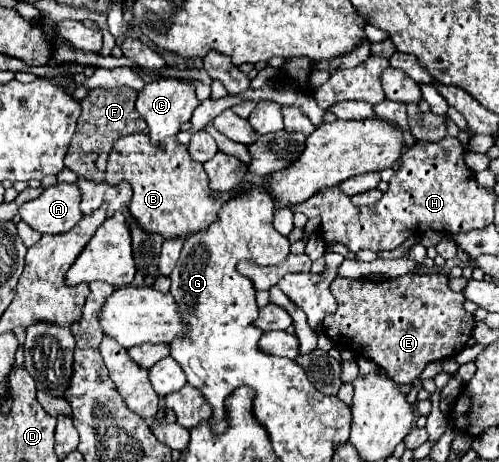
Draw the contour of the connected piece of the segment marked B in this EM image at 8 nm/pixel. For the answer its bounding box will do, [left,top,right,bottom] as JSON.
[105,134,241,240]

